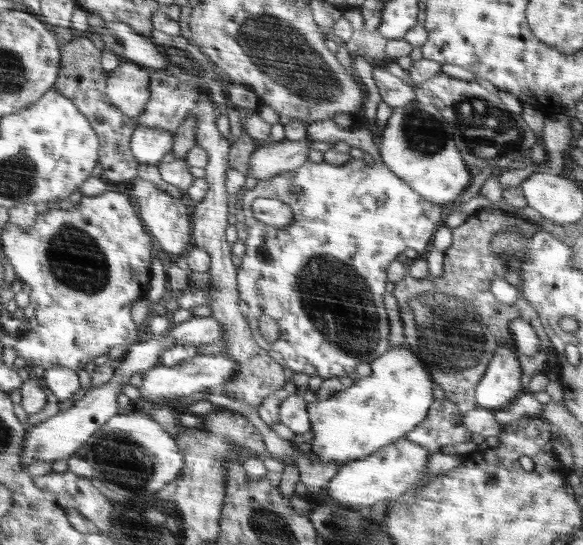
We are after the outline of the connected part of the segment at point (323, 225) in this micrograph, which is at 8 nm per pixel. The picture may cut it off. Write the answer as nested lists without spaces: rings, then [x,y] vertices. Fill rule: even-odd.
[[[356,156],[352,161],[336,166],[336,164],[327,164],[326,162],[309,162],[300,165],[300,167],[280,173],[276,176],[260,179],[256,186],[248,189],[239,195],[239,212],[240,218],[248,226],[247,240],[245,241],[246,251],[241,257],[241,267],[237,269],[237,290],[239,291],[240,312],[247,320],[248,326],[251,328],[254,340],[260,345],[260,348],[274,350],[280,352],[286,366],[295,372],[304,372],[310,376],[321,376],[324,380],[332,376],[355,376],[355,368],[358,364],[366,362],[372,363],[376,358],[380,357],[382,353],[388,351],[390,347],[390,323],[388,322],[388,314],[384,307],[383,297],[386,284],[386,269],[390,262],[396,260],[396,256],[400,254],[400,250],[410,250],[414,254],[425,253],[430,249],[431,239],[440,224],[444,221],[445,213],[439,204],[433,203],[428,199],[420,196],[408,183],[396,176],[386,165],[382,162],[376,162],[369,166],[362,160],[361,157]],[[276,197],[280,201],[290,205],[294,211],[294,222],[288,226],[276,228],[272,225],[260,222],[254,218],[252,203],[256,198],[270,198]],[[260,316],[270,316],[279,327],[280,337],[274,342],[268,342],[258,328]]]

